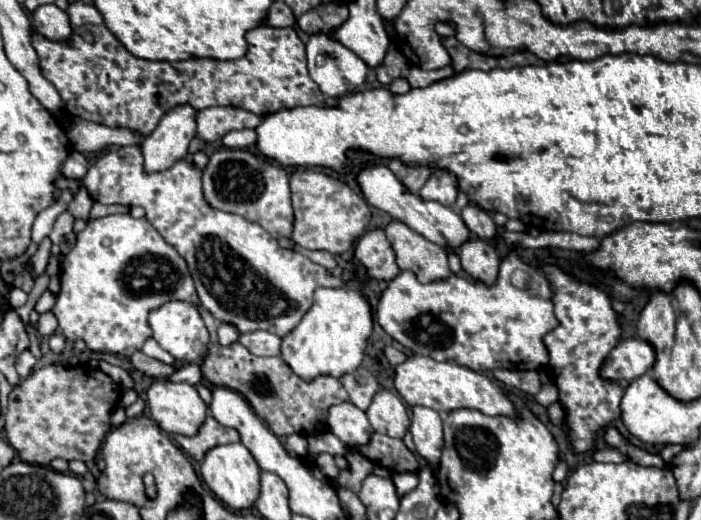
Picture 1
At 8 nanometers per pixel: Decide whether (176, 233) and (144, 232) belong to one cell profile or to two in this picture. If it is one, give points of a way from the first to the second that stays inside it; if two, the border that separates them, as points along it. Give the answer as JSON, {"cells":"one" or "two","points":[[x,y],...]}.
{"cells":"two","points":[[146,217],[155,227],[155,230],[165,239],[165,242],[171,244],[185,259],[187,268],[193,277],[200,303]]}

